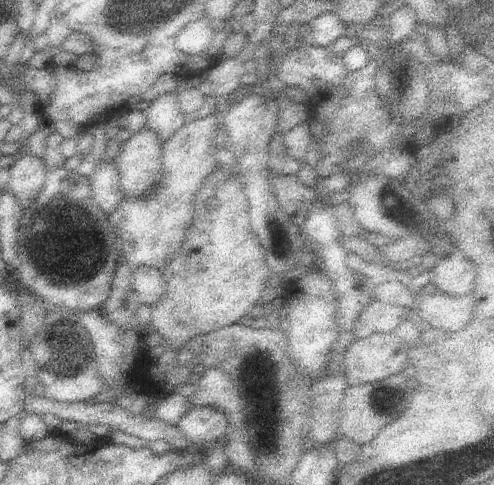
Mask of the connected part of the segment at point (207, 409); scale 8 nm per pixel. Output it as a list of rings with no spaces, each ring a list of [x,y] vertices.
[[[193,406],[177,423],[182,436],[190,442],[210,442],[214,444],[230,429],[228,414],[212,406]]]

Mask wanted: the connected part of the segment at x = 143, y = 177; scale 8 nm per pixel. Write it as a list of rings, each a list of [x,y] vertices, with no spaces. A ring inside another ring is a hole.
[[[148,126],[121,145],[116,158],[124,195],[142,195],[163,170],[163,142]]]

